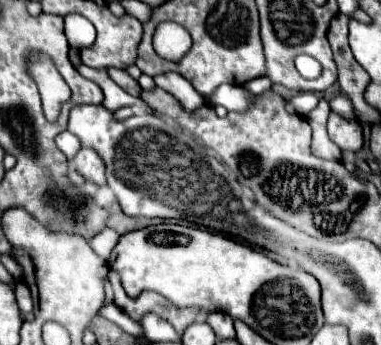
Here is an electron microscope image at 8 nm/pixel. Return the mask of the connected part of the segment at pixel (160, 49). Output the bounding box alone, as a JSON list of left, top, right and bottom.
[152,22,192,62]

